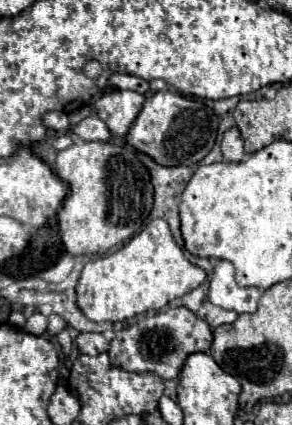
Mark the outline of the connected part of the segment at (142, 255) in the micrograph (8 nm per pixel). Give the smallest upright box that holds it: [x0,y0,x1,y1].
[76,219,206,321]

